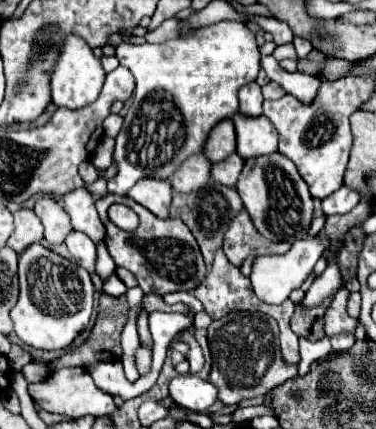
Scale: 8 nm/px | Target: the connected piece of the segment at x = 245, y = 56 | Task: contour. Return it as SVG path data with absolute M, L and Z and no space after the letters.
M216 22L212 26L200 28L192 38L176 38L162 44L118 44L116 58L122 66L126 66L136 78L136 90L130 102L130 108L124 116L124 126L116 136L114 148L114 164L118 166L118 174L108 180L108 192L126 194L138 180L144 178L170 178L170 172L186 160L186 156L202 152L206 144L206 136L210 130L226 118L232 118L238 112L238 90L244 84L256 80L260 64L258 64L258 44L254 32L246 28L242 22Z

